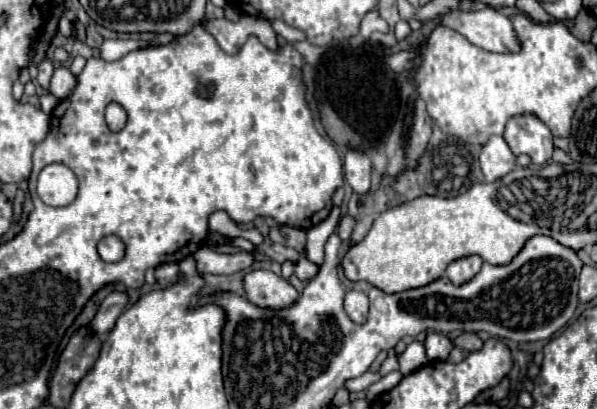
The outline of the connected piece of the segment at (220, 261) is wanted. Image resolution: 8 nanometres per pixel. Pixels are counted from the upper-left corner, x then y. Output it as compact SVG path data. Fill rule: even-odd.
M201 247L195 253L195 263L197 263L197 271L201 275L213 273L213 275L229 275L229 273L237 273L243 271L247 267L253 265L253 255L251 253L235 253L235 255L225 255L225 253L217 253L211 247Z

